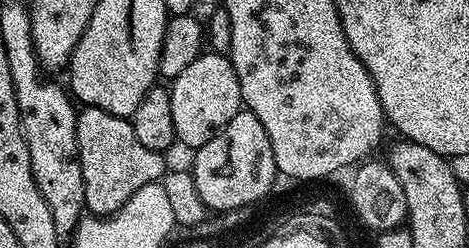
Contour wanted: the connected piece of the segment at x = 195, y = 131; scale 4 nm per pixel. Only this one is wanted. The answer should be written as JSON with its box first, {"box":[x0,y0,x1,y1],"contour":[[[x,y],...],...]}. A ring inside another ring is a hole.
{"box":[169,52,243,148],"contour":[[[204,52],[199,55],[181,76],[177,76],[169,86],[173,100],[173,128],[175,136],[181,144],[189,144],[194,148],[204,146],[243,106],[241,88],[237,80],[237,72],[233,68],[230,57]]]}

